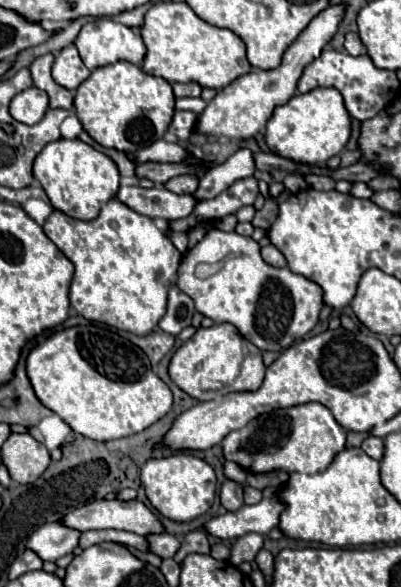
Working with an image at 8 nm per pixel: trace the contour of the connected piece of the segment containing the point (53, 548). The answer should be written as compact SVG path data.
M49 522L35 530L35 534L31 534L27 548L35 550L39 558L55 562L57 558L71 554L79 546L79 536L81 532L75 528L69 528L61 522Z

